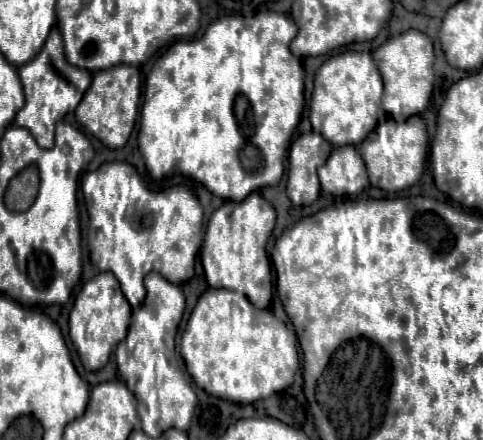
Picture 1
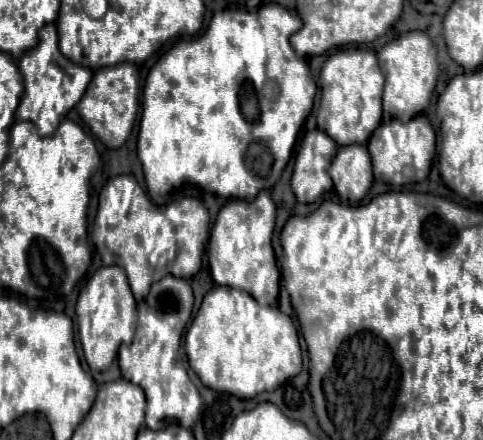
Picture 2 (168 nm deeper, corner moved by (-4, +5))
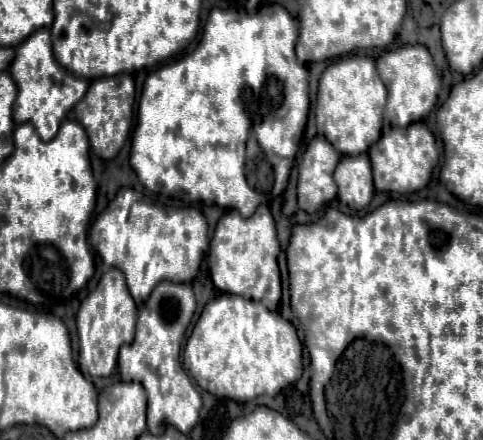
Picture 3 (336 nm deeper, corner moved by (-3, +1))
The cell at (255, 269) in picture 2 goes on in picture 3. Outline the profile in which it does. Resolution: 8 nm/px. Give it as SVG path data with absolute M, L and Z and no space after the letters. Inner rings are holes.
M261 204L253 216L243 218L237 210L227 210L217 222L209 250L211 280L217 290L245 296L247 300L259 300L269 310L277 310L281 300L281 276L277 266L279 240L271 210Z

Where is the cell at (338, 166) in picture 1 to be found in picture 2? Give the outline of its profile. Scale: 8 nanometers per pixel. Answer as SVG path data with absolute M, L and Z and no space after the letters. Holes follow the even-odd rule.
M362 144L342 146L328 168L334 190L352 206L361 204L374 182L368 148Z

